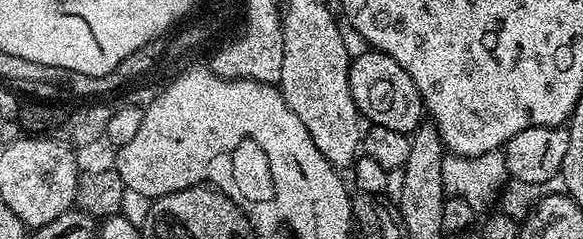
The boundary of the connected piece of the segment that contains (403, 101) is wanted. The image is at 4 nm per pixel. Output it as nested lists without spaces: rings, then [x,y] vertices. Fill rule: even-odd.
[[[369,48],[354,57],[349,63],[349,83],[351,96],[366,123],[408,135],[421,125],[426,108],[421,102],[419,88],[415,88],[415,80],[411,80],[411,76],[407,76],[407,72],[403,72],[403,68],[382,50]]]

